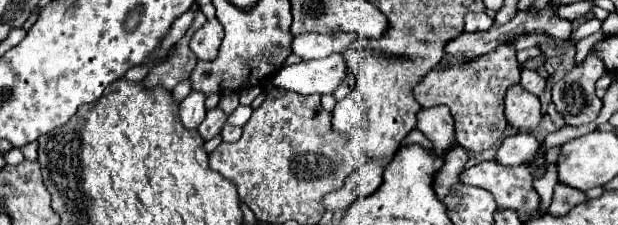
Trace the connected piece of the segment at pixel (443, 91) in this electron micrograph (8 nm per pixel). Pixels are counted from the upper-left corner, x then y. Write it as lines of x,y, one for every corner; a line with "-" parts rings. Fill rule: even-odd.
498,45
494,51
480,55
470,63
430,71
414,87
414,97
422,107
448,105
454,117
456,141
470,151
486,151
502,137
506,129
504,93
518,81
520,65
516,61
516,49
512,45

